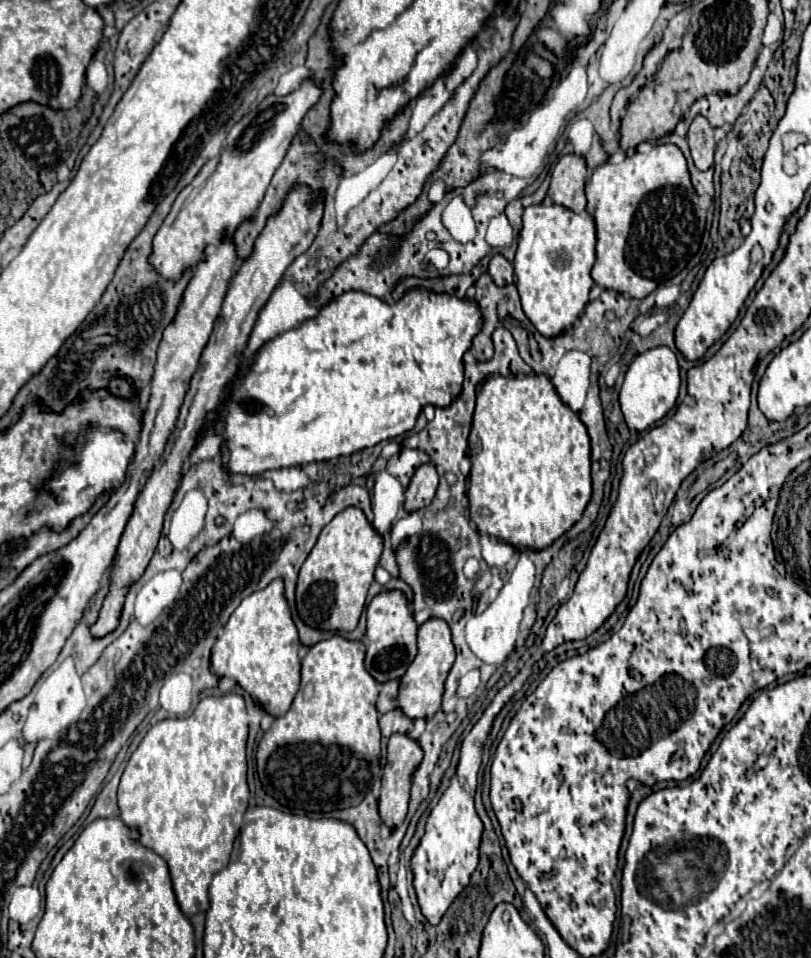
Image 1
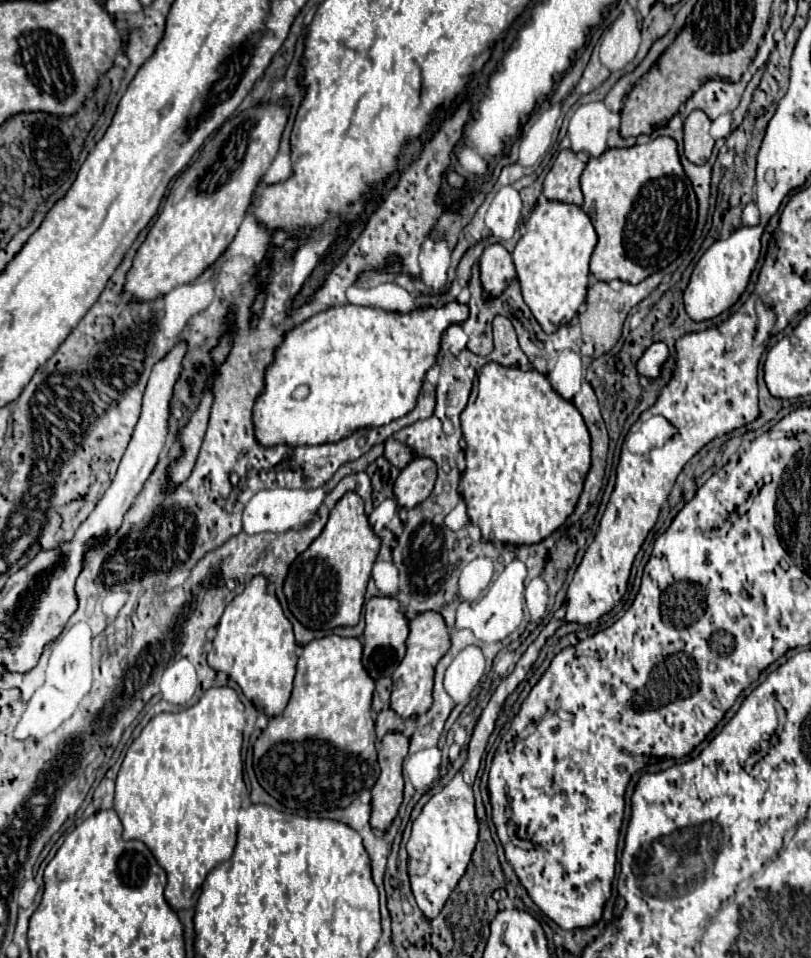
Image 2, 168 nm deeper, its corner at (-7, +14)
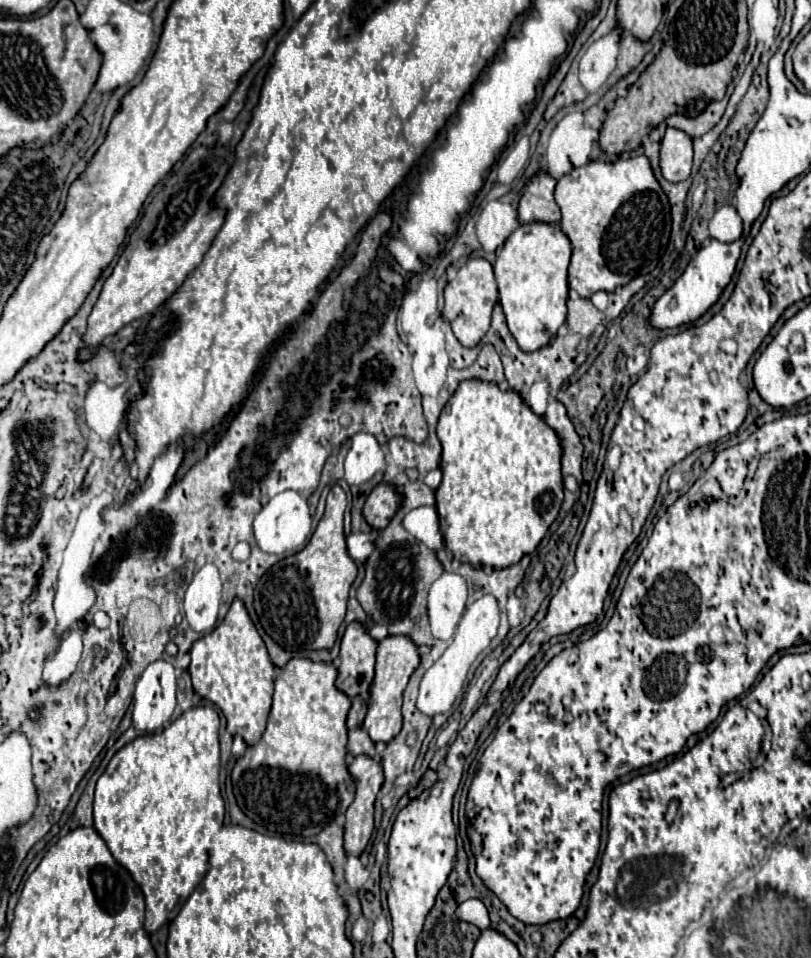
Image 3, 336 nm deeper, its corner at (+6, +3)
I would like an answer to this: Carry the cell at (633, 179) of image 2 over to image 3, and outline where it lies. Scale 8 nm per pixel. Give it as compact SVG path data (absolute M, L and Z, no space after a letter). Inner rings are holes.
M644 154L628 160L606 162L606 164L590 162L586 166L574 168L570 174L558 180L554 196L562 210L560 226L574 246L572 262L568 268L568 282L570 288L574 288L582 298L590 298L598 290L614 292L616 288L628 284L636 276L648 274L658 266L670 242L672 210L668 196L658 184L650 160Z

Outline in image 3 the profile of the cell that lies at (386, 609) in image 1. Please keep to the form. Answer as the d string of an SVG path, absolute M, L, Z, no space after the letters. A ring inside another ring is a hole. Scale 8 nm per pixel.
M350 622L340 644L340 666L336 686L350 698L370 690L374 680L378 642L364 624Z

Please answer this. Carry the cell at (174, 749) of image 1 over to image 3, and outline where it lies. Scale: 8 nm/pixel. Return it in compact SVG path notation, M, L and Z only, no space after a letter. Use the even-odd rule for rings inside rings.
M194 706L186 710L180 718L176 718L168 728L154 734L136 736L132 742L128 742L124 748L120 748L114 758L110 760L106 772L98 778L96 794L94 794L94 828L104 838L106 846L110 848L112 856L132 874L136 884L142 888L146 898L146 922L144 928L148 932L156 932L162 924L168 924L176 918L176 912L184 906L184 900L194 892L194 888L204 880L208 872L208 848L212 844L212 836L222 828L224 824L224 800L220 794L220 742L218 742L218 730L220 730L220 716L212 706Z

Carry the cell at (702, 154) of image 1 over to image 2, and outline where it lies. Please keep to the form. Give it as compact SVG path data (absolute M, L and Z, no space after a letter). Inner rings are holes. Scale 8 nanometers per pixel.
M693 111L685 119L685 125L683 125L683 153L695 165L707 163L707 159L711 155L711 149L713 149L715 141L709 135L709 127L711 127L711 119L705 117L705 113L701 113L701 111Z

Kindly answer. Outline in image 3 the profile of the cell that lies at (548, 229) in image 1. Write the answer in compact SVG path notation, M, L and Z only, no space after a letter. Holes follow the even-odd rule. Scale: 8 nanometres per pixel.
M544 222L520 224L498 252L494 274L500 290L500 304L510 332L524 352L546 346L566 322L570 258L572 242L568 236L564 236L558 224Z

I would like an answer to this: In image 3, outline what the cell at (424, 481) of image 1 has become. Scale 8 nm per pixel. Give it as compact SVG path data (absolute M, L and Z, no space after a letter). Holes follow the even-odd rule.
M380 482L370 492L370 496L364 504L364 516L374 530L384 530L390 524L396 510L402 506L402 502L404 502L404 496L400 492L396 492L396 488L392 488L392 484Z

